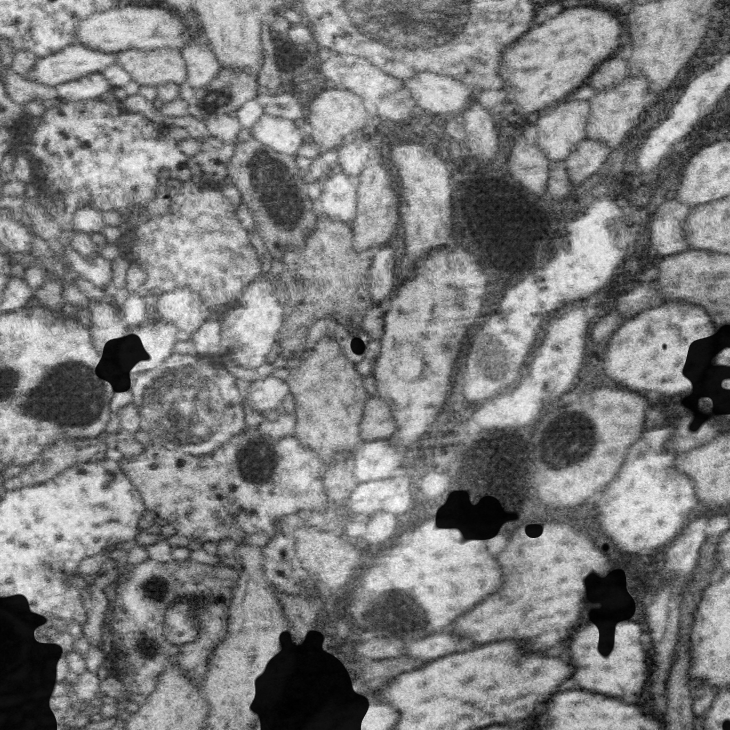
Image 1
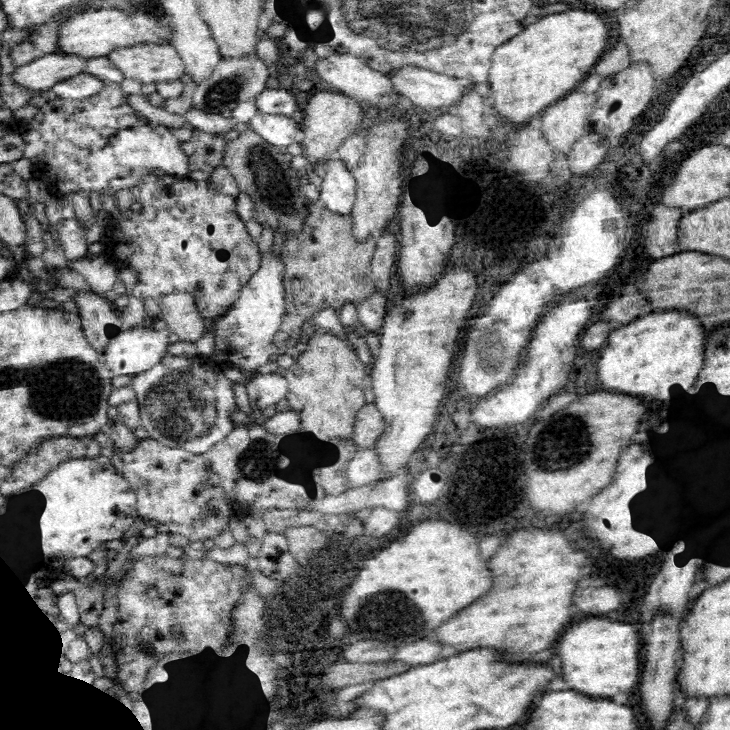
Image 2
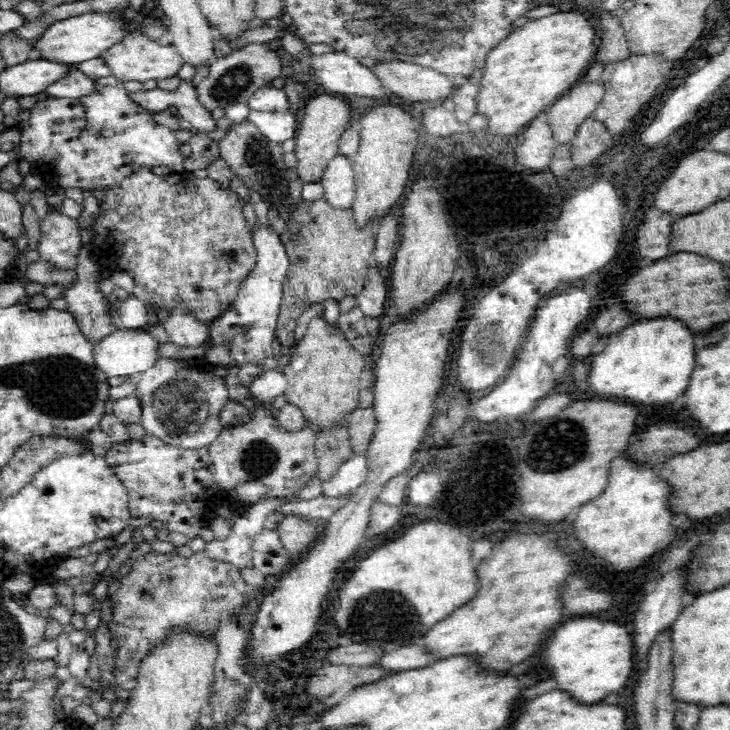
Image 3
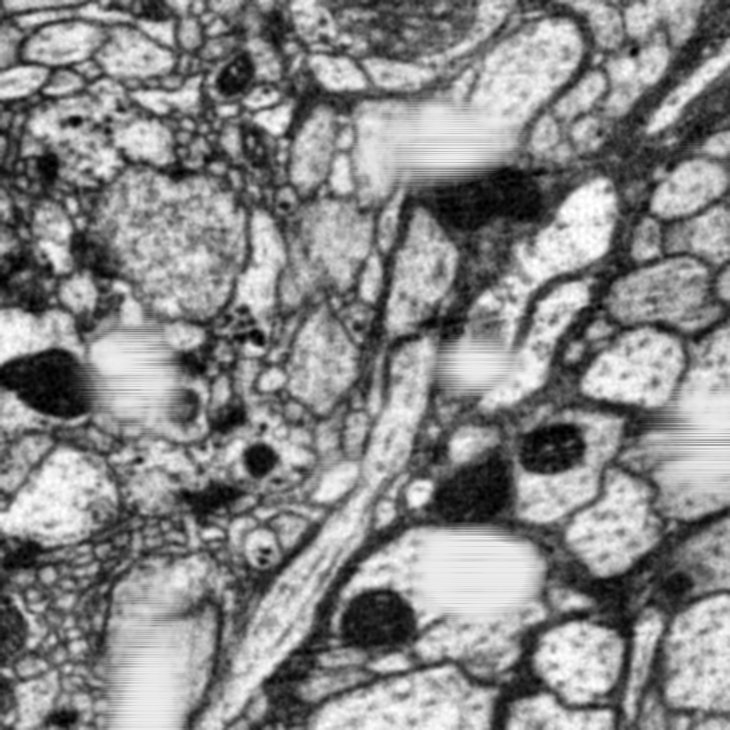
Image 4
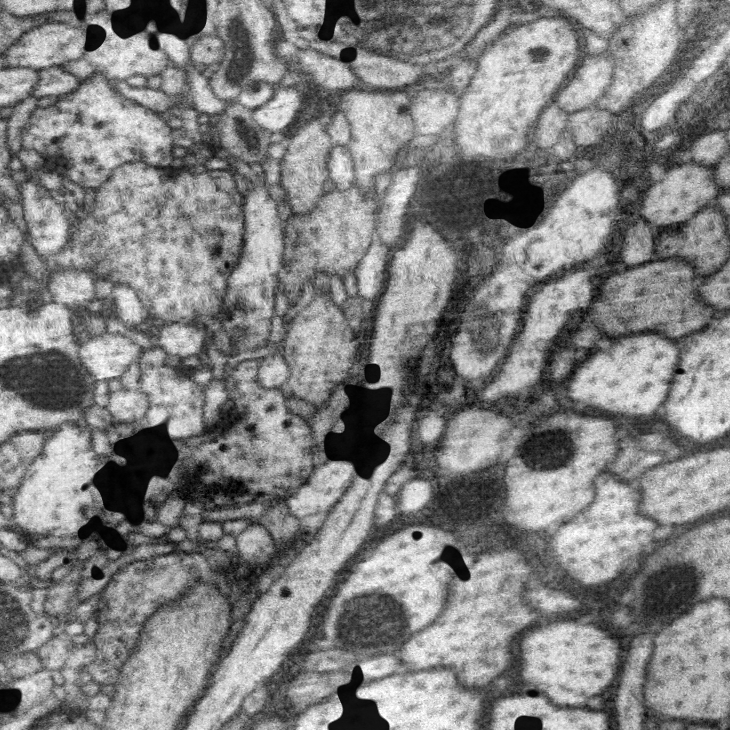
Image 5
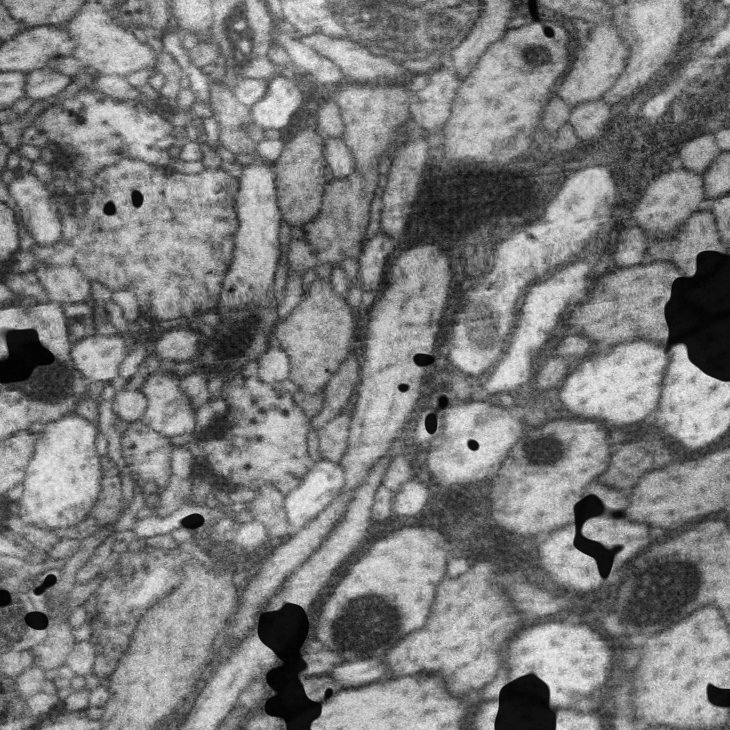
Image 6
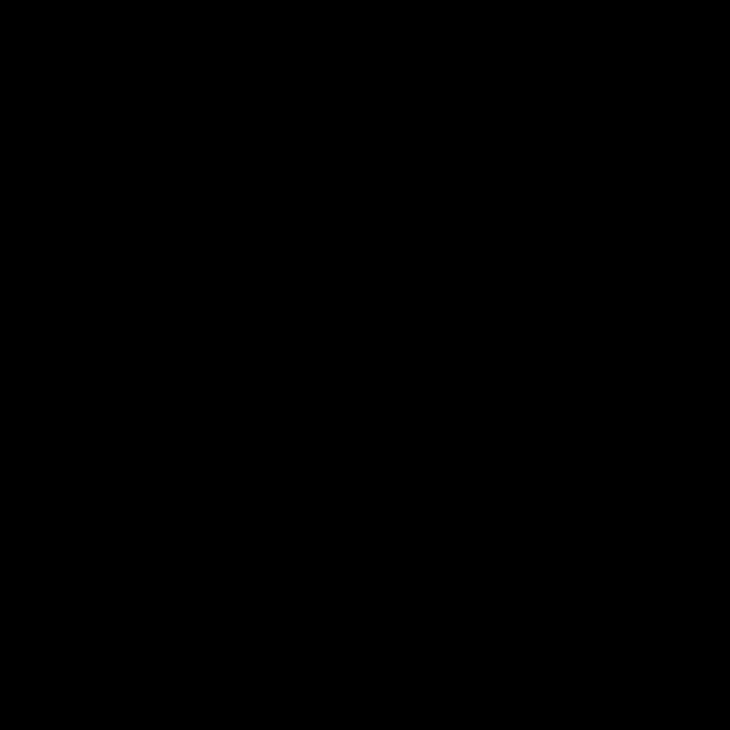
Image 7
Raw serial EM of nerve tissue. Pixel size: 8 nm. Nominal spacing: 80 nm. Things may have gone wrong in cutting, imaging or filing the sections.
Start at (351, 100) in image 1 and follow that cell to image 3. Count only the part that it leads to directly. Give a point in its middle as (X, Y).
(326, 117)

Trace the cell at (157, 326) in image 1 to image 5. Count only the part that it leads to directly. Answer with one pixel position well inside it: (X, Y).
(107, 357)

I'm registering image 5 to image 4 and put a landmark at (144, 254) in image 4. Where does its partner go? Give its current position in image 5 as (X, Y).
(144, 254)

